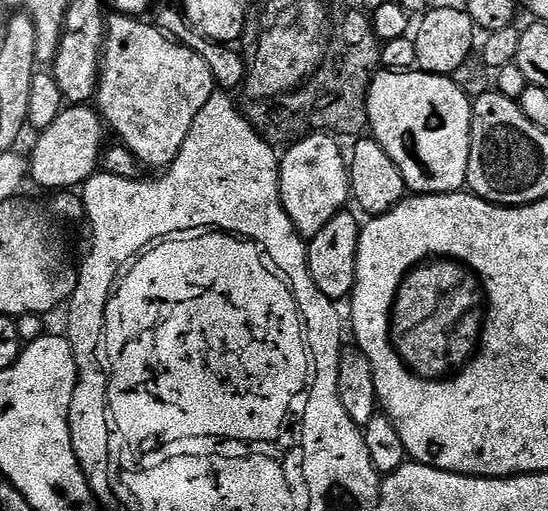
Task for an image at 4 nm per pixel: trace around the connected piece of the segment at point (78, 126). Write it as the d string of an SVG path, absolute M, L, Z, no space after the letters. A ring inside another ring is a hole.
M68 104L60 111L58 120L50 128L35 135L32 156L27 159L27 173L31 181L45 186L48 192L68 192L80 188L84 181L95 174L105 149L106 127L97 111L88 104Z

